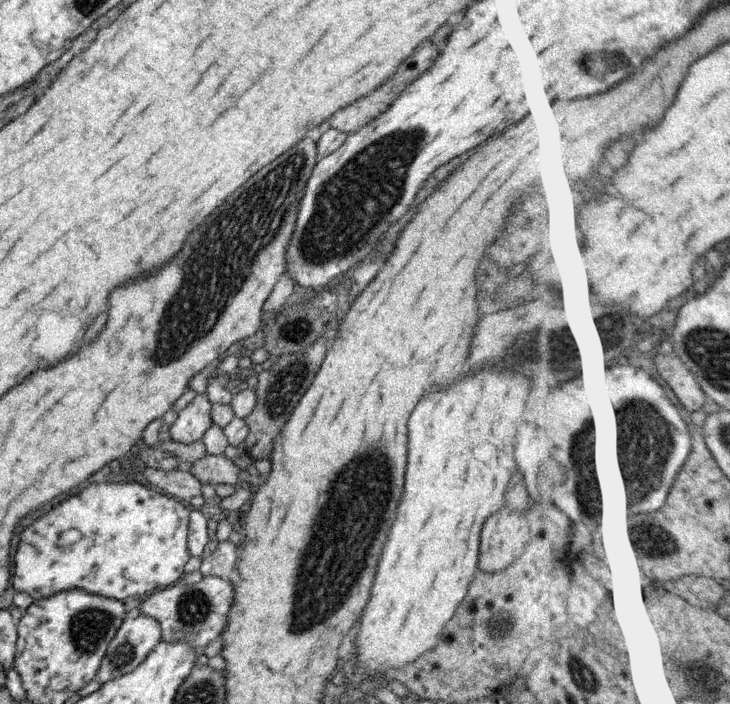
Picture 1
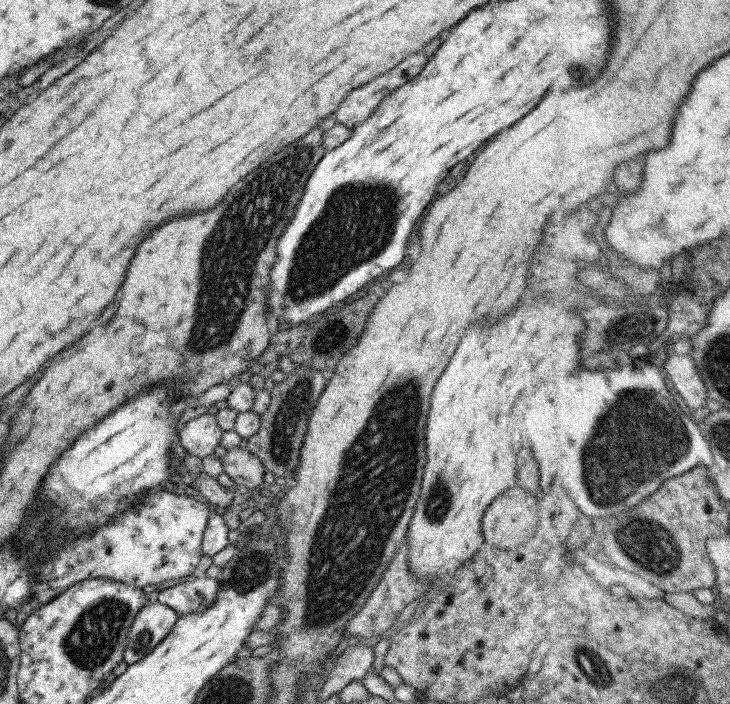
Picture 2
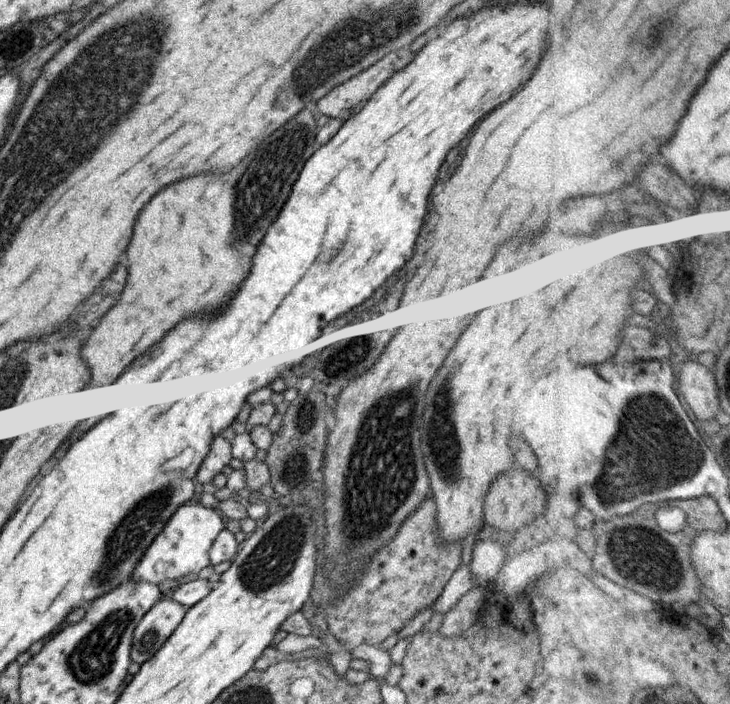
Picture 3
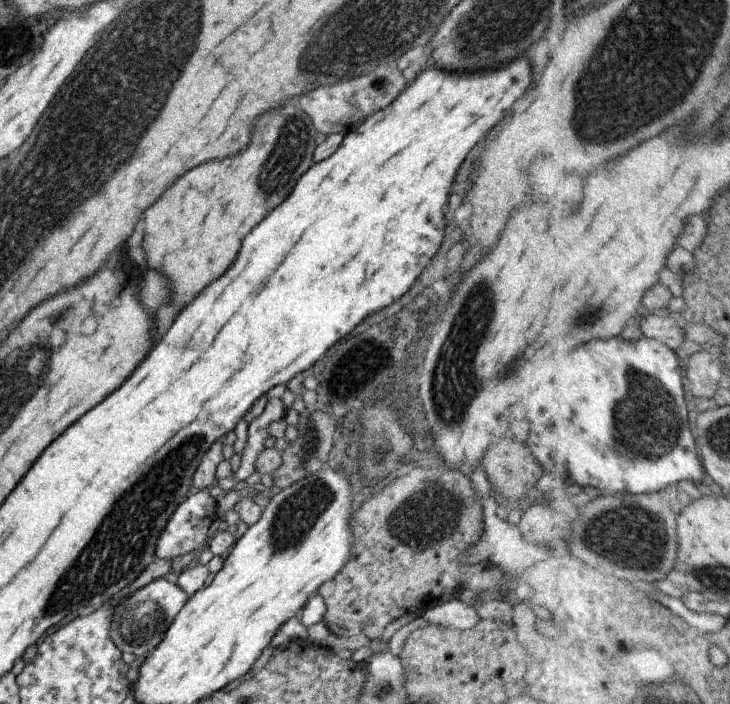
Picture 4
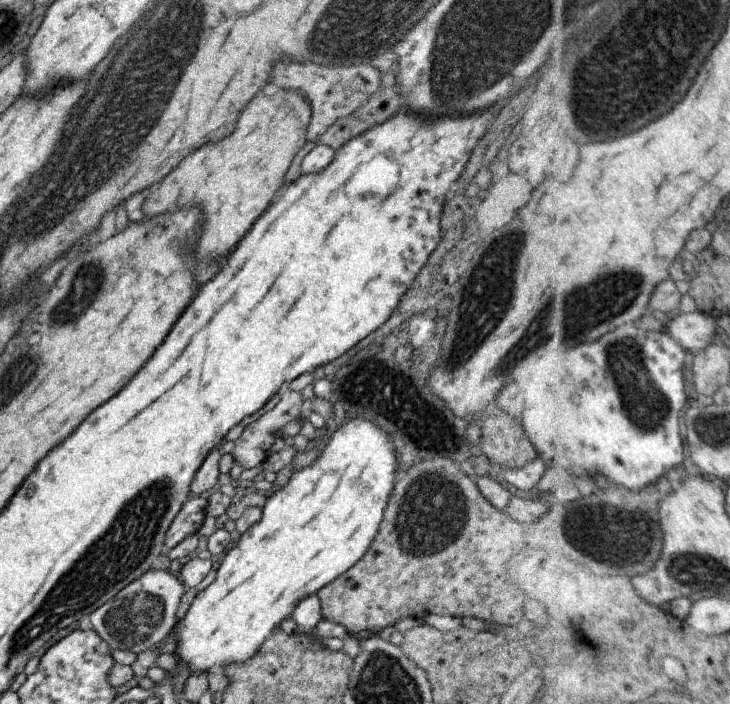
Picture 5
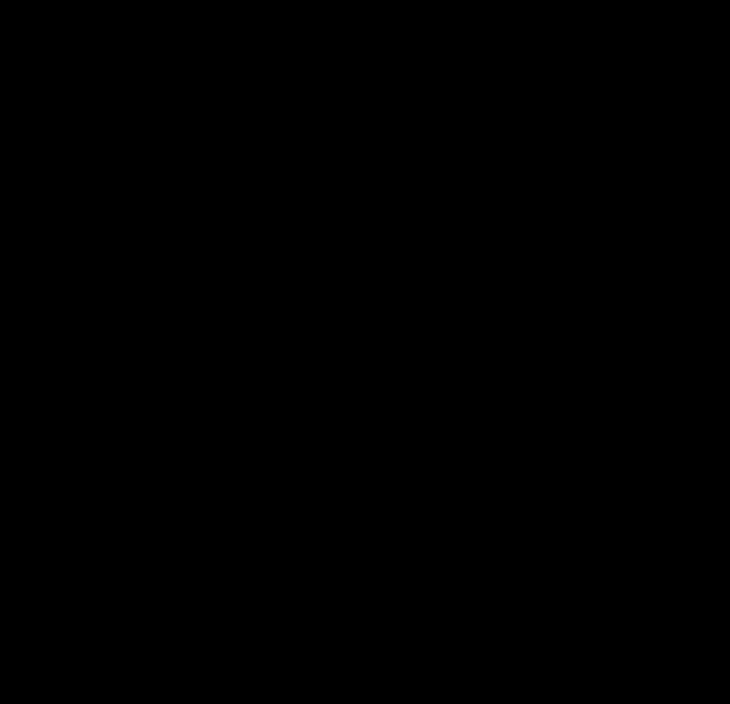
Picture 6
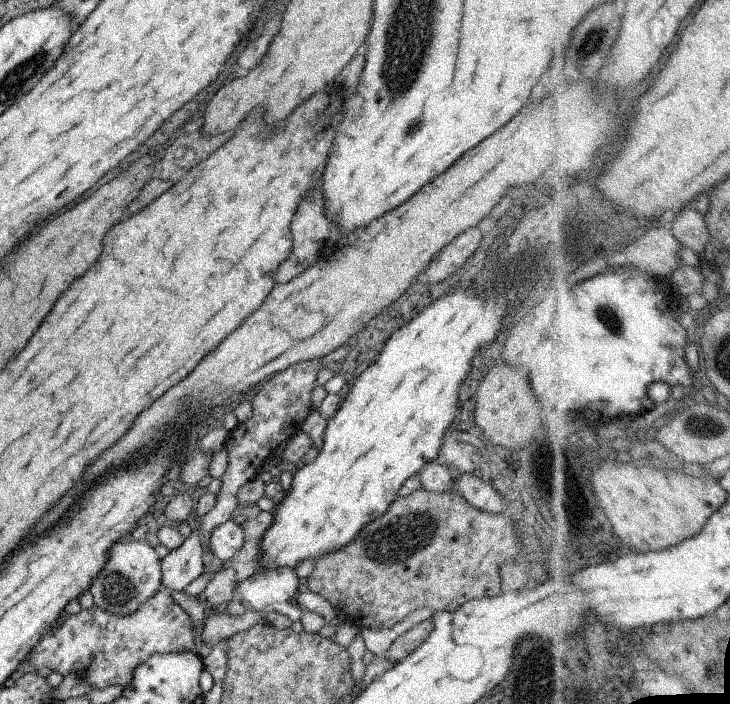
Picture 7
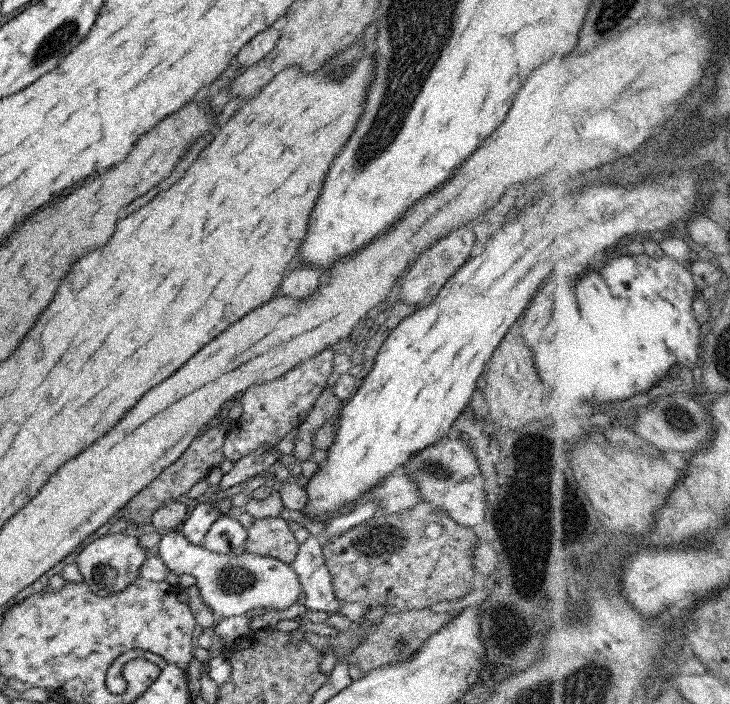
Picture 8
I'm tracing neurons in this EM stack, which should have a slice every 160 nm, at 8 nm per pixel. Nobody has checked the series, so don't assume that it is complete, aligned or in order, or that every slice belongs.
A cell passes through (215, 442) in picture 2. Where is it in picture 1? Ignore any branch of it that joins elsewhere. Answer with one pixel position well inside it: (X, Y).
(193, 422)

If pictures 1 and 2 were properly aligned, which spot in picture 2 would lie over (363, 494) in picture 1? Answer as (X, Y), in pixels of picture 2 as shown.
(371, 492)

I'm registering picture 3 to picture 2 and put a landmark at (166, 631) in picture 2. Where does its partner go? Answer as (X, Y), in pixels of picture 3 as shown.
(168, 638)

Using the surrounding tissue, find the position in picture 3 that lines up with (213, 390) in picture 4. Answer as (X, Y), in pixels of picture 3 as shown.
(215, 398)

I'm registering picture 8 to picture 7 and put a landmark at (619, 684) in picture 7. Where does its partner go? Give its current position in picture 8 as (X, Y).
(619, 684)

